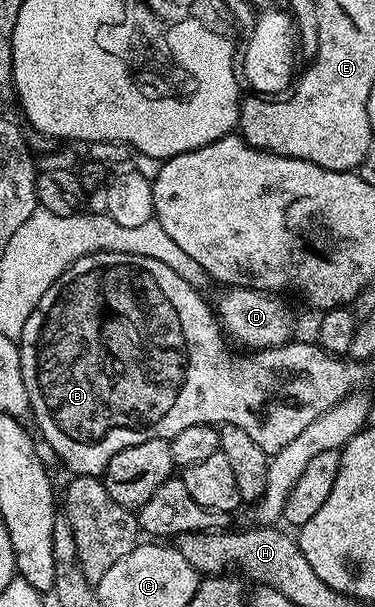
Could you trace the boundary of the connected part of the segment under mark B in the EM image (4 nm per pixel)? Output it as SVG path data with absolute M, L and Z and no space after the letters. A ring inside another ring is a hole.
M105 251L104 253L90 253L74 263L64 271L41 295L41 303L25 319L25 327L17 338L19 358L23 368L25 387L29 391L29 403L33 417L39 420L39 429L47 440L47 445L68 465L75 475L99 475L103 468L117 455L117 451L125 451L125 447L133 447L137 443L145 443L149 439L170 439L177 435L177 431L185 431L185 427L194 425L215 425L226 423L241 427L241 431L249 431L249 435L268 455L274 455L281 451L285 442L293 440L296 435L313 419L317 419L325 411L347 398L348 393L356 388L355 380L359 373L354 364L338 357L332 357L330 353L319 348L318 344L306 345L304 341L292 340L285 345L275 345L271 349L260 349L248 352L248 357L234 357L227 350L225 334L221 328L221 322L216 310L207 306L205 298L199 294L200 290L190 285L173 267L165 267L165 263L157 263L157 259L145 259L145 255L129 255L117 251Z

